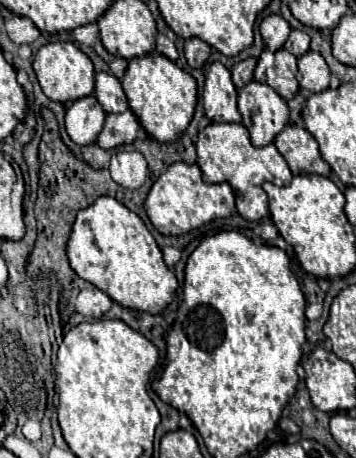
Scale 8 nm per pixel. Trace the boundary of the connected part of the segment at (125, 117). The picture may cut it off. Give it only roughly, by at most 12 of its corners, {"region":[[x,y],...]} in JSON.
{"region":[[131,110],[107,114],[97,144],[131,144],[139,122]]}

